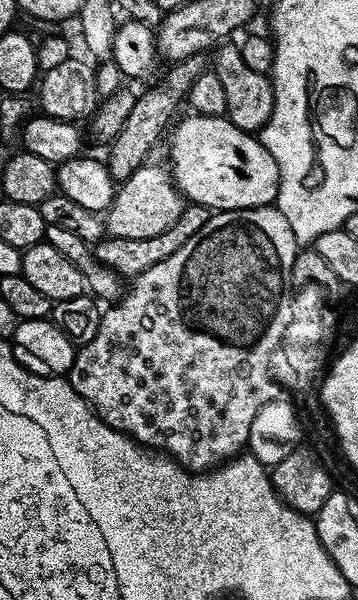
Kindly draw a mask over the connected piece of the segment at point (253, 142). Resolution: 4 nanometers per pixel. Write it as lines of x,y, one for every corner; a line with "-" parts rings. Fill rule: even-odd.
189,114
186,120
180,120
172,129
168,163
178,191
188,203
226,212
272,205
276,201
279,166
275,166
275,158
271,158
256,135
239,130
224,115

